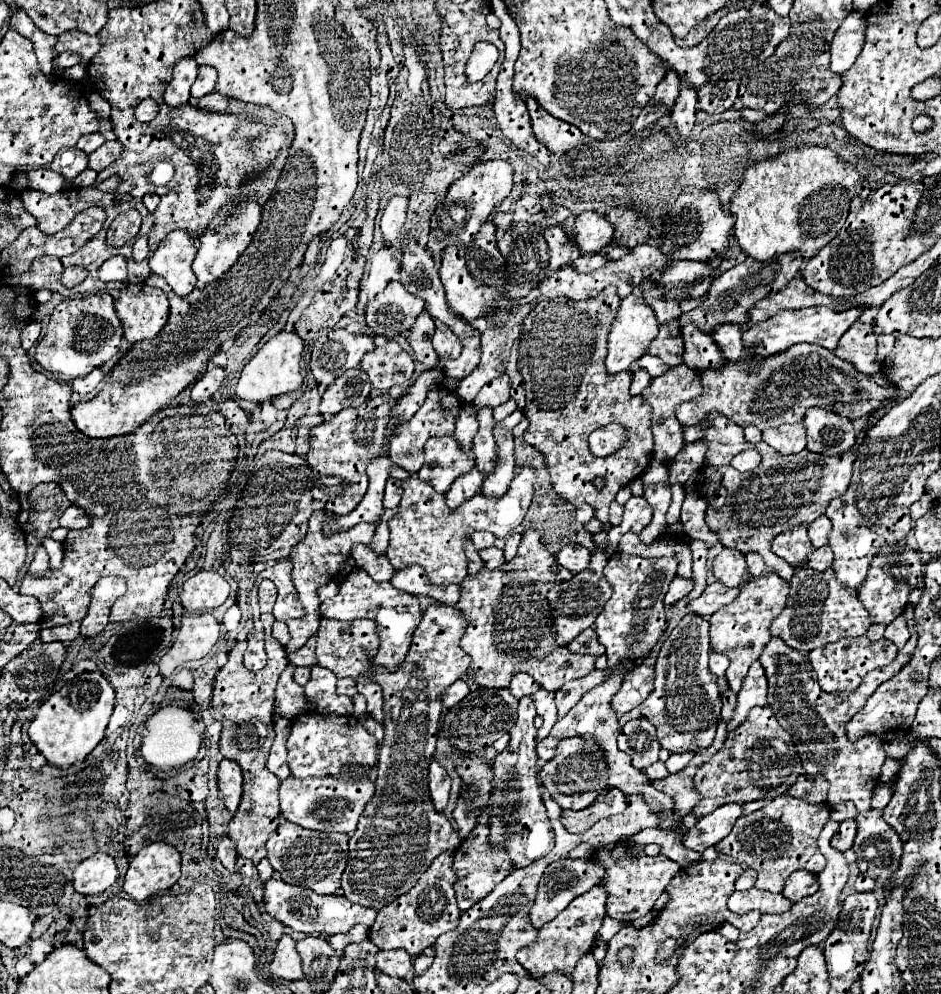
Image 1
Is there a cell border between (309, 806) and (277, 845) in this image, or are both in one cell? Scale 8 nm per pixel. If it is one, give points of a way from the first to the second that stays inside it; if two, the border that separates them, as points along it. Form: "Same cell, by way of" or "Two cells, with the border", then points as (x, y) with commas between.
Two cells, with the border (281, 819), (290, 821), (295, 825), (300, 825), (302, 828), (305, 829), (322, 832), (341, 832), (346, 833), (348, 836), (350, 836)

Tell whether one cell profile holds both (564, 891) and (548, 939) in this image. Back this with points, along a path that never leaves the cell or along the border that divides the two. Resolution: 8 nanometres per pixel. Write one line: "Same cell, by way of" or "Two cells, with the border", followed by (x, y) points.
Two cells, with the border (538, 930), (543, 925), (549, 924), (549, 921), (555, 919), (565, 907), (569, 906), (569, 903), (575, 897), (581, 896), (584, 893)

